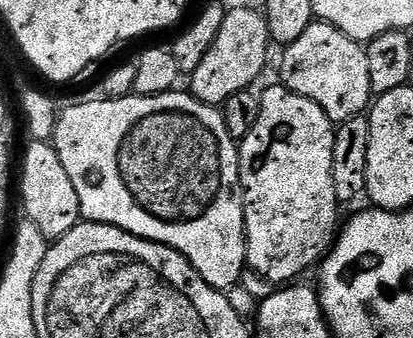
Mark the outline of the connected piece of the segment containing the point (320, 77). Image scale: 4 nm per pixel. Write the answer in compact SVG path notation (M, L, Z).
M313 20L312 25L306 27L306 31L302 31L301 37L294 39L294 43L290 43L283 50L283 57L278 62L278 68L280 68L279 84L318 103L318 107L326 111L326 115L333 123L349 121L361 116L374 100L370 87L370 63L367 48L361 42L350 39L350 35L338 31L338 27L328 24L327 21Z

